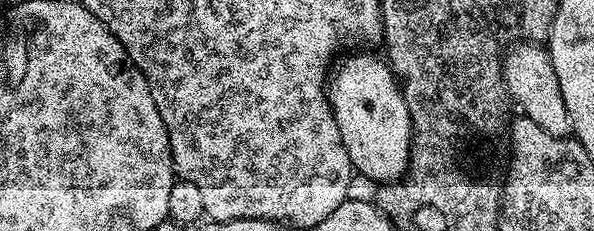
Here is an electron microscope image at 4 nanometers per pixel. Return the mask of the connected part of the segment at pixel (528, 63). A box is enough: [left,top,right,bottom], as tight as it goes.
[503,45,572,135]

